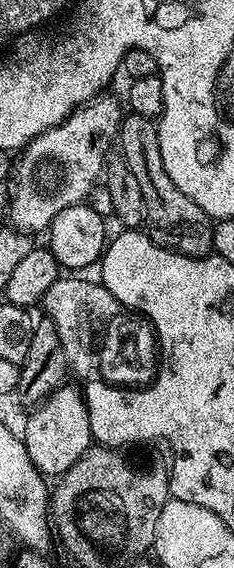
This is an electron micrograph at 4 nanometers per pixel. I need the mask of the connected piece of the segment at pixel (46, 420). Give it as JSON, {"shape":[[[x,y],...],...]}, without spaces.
{"shape":[[[68,387],[54,389],[47,400],[35,405],[31,409],[32,417],[25,422],[24,432],[22,431],[26,454],[30,454],[30,462],[34,462],[40,475],[45,478],[63,476],[94,444],[90,430],[90,414],[86,410],[83,391],[79,387]]]}

